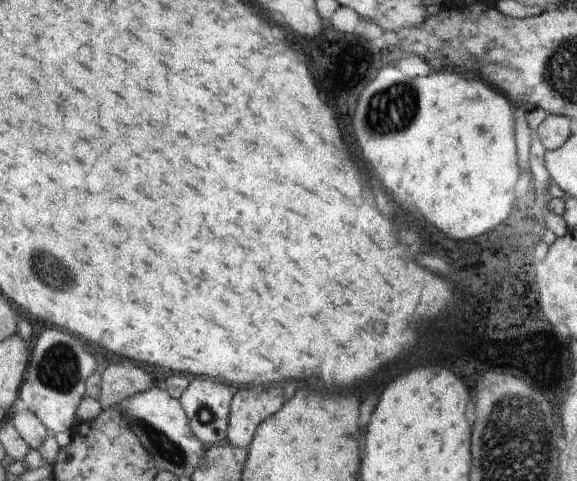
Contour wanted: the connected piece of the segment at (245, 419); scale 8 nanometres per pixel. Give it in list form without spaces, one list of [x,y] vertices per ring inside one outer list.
[[[281,386],[269,390],[241,388],[232,394],[226,442],[248,448],[257,427],[268,416],[281,410],[285,402]]]

